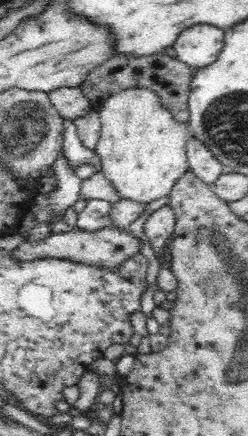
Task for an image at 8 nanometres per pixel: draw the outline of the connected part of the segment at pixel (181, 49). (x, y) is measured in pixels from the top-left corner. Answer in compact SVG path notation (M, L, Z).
M197 24L181 32L172 47L177 59L199 70L217 60L225 43L225 30L209 24Z

